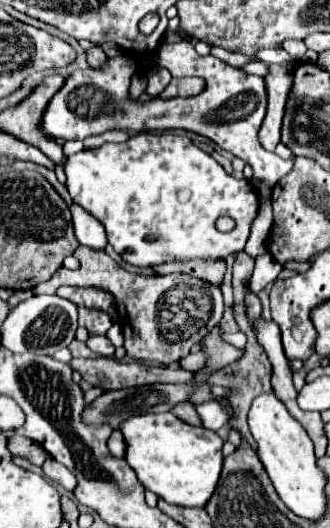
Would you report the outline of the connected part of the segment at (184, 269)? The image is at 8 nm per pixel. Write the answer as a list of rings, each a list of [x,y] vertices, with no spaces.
[[[184,259],[184,261],[170,261],[162,265],[154,265],[154,271],[160,275],[162,273],[188,273],[204,281],[220,283],[226,271],[226,265],[224,261],[212,261],[212,259]]]

